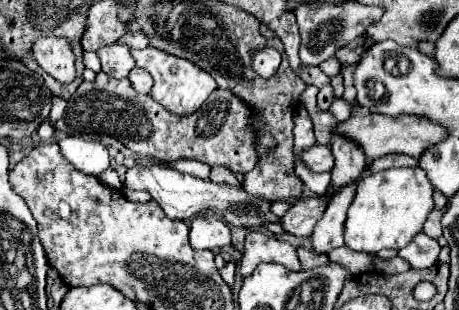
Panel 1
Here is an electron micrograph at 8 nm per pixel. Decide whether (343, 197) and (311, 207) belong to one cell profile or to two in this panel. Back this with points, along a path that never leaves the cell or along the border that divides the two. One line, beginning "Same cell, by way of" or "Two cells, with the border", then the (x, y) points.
Two cells, with the border (311, 237), (317, 222), (323, 217), (327, 209), (329, 196)

